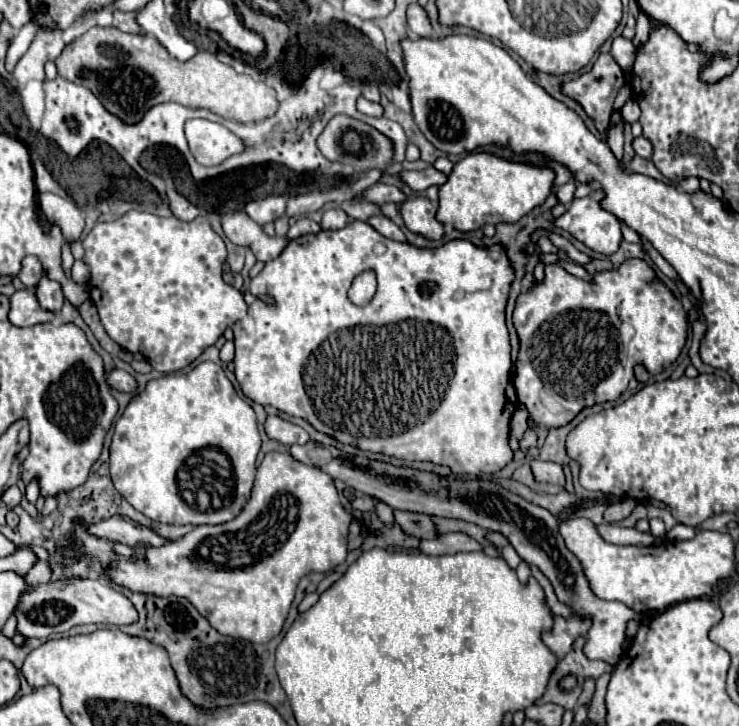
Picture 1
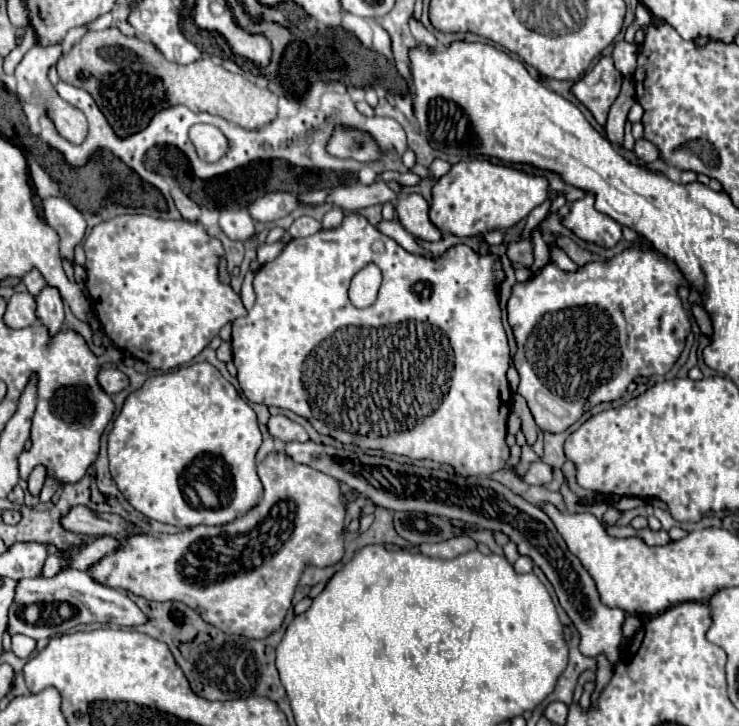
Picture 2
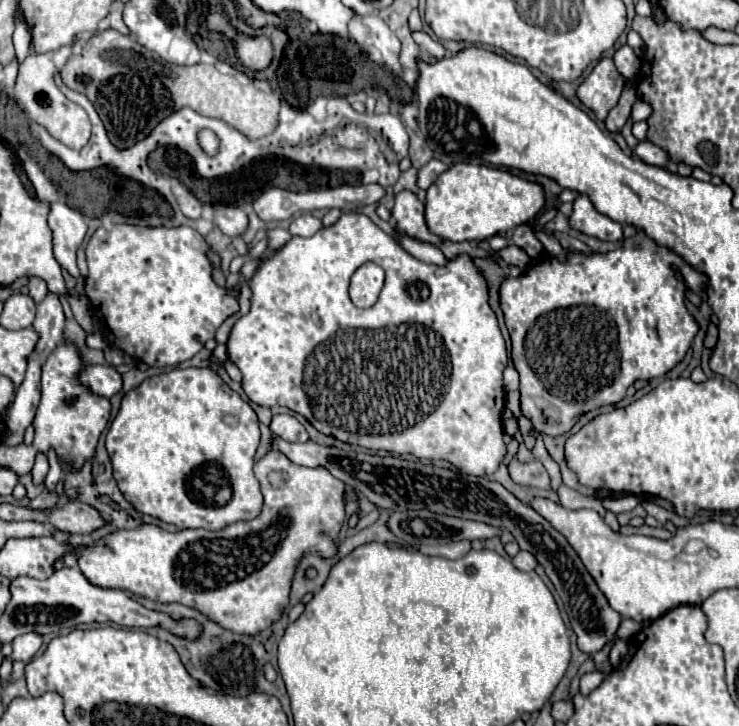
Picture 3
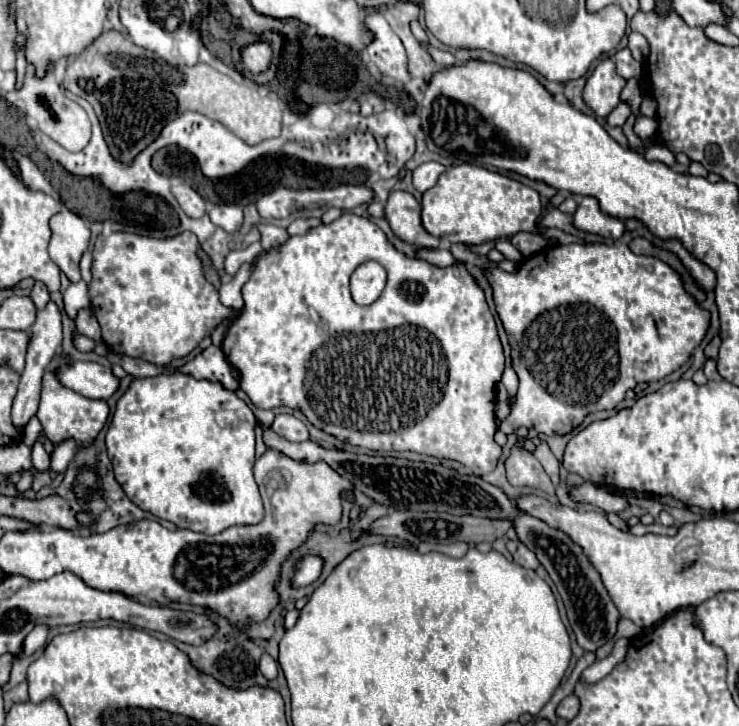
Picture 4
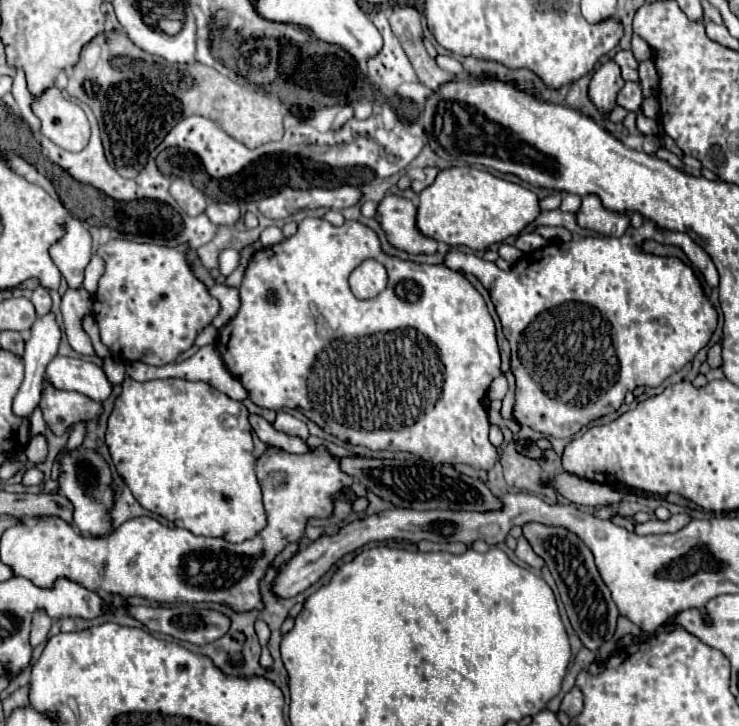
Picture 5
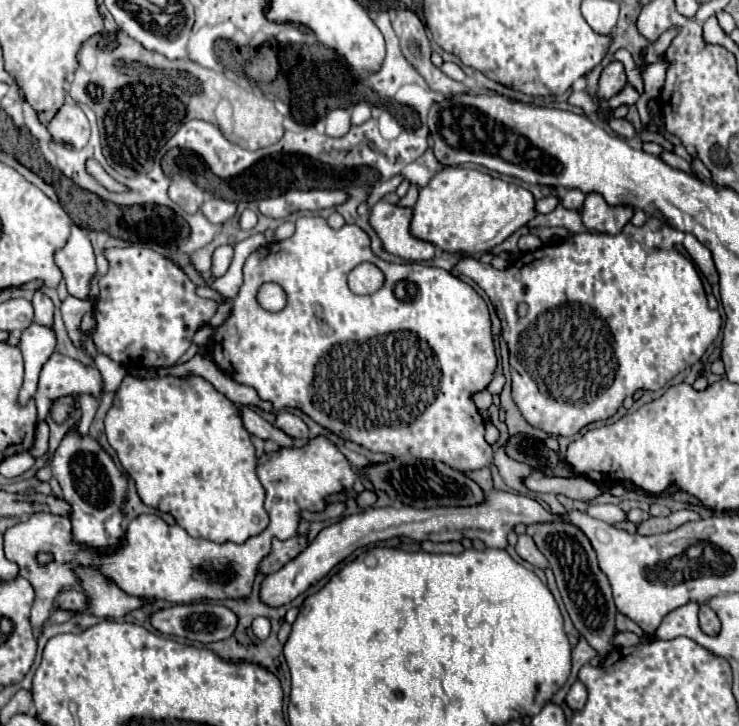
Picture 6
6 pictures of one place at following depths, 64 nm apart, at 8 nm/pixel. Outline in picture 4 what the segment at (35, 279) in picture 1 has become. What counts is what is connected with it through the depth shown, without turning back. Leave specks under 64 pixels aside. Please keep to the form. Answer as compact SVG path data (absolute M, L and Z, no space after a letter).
M40 282L34 284L30 298L32 298L32 302L34 302L34 306L36 306L38 310L42 310L42 308L50 302L50 294L48 294L48 290L44 288L44 284L40 284Z

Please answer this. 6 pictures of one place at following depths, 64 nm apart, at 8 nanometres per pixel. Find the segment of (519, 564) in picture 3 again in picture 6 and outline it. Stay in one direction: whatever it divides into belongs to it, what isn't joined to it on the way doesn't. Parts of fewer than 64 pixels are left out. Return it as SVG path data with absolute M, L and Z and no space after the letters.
M520 534L518 542L516 542L516 552L520 558L524 558L526 562L538 566L538 568L548 568L548 560L544 558L544 554L536 548L534 540L528 534Z

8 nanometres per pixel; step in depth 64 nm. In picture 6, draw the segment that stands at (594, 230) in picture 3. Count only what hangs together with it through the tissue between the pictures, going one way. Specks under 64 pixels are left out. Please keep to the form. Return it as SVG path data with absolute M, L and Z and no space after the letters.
M592 192L586 196L586 202L582 206L582 222L588 230L596 232L620 232L626 222L632 218L630 206L610 206L606 200Z

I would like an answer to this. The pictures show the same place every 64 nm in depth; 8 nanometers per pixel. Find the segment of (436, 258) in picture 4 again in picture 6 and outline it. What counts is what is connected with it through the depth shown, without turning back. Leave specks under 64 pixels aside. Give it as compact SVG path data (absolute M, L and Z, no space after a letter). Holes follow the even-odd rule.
M650 216L646 220L644 226L634 226L634 224L626 224L622 228L620 234L600 234L600 232L582 232L582 234L574 234L570 236L566 242L556 244L556 246L542 246L534 252L526 252L520 258L516 258L514 262L510 262L510 266L506 270L496 270L490 264L480 264L478 260L464 256L456 270L460 274L466 274L468 278L472 278L490 298L490 302L496 308L496 314L502 322L502 338L508 344L510 350L510 376L512 376L512 400L516 404L516 408L520 410L522 418L534 426L540 428L548 434L556 434L556 436L574 436L580 428L584 428L590 422L596 420L608 420L610 416L616 414L616 410L622 406L626 394L634 394L636 390L660 390L666 386L666 382L670 382L676 374L680 374L682 370L686 370L688 366L694 366L702 354L706 352L706 348L716 340L720 326L722 326L722 318L718 310L708 308L706 302L706 294L704 294L704 286L702 280L694 268L694 264L684 258L678 250L676 244L680 244L684 240L684 232L672 228L670 224L666 224L664 220L658 220L654 216ZM520 302L528 304L528 316L520 318L516 314L516 306Z

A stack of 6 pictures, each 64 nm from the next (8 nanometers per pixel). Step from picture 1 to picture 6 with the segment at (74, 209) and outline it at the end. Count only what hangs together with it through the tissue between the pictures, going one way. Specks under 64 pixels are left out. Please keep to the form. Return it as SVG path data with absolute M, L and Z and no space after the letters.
M72 226L72 234L70 234L66 246L60 252L56 252L56 264L60 266L60 270L64 274L64 280L66 280L66 286L68 286L68 294L74 296L74 298L80 298L80 300L94 302L94 298L90 296L90 284L92 284L92 278L96 276L98 270L96 270L94 250L92 250L92 244L90 244L90 238L88 238L88 230Z

